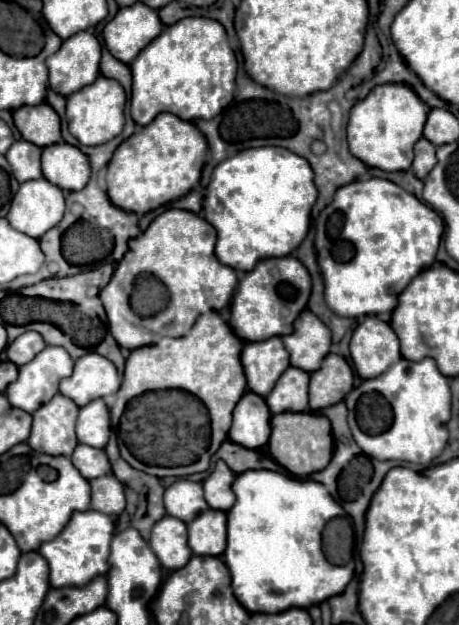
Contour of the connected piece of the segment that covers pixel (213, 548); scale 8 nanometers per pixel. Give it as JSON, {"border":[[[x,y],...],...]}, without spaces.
{"border":[[[206,510],[188,524],[190,548],[198,556],[220,556],[226,550],[226,512]]]}

